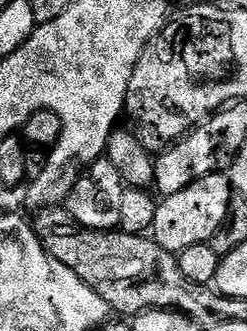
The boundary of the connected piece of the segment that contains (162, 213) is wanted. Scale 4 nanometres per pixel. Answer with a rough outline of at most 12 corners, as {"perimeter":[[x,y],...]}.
{"perimeter":[[219,172],[162,198],[154,242],[173,254],[224,224],[230,179]]}

